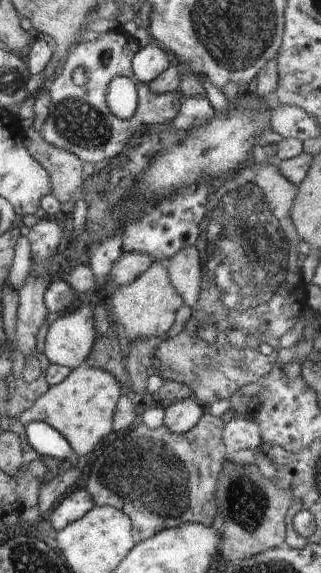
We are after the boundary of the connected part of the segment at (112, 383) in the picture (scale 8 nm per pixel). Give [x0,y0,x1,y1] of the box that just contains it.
[19,365,122,456]

